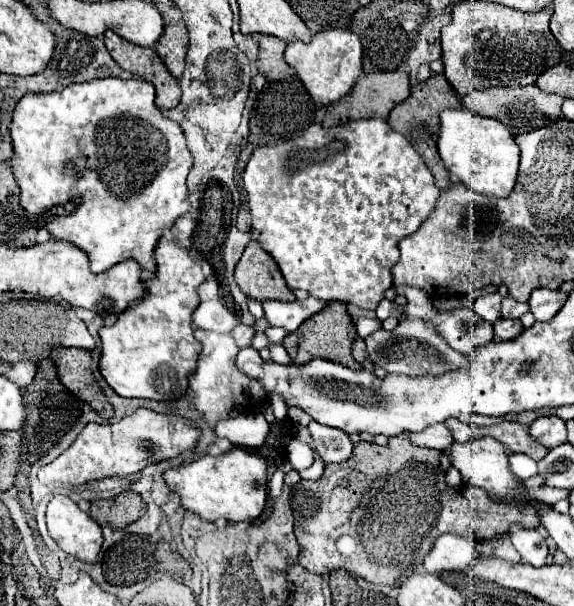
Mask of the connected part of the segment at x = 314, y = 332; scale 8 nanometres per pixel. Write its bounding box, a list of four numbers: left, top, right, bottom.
[282,301,362,369]

